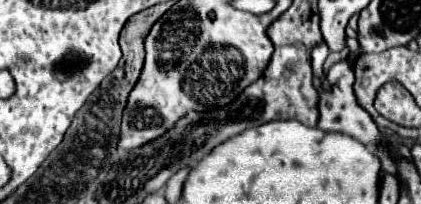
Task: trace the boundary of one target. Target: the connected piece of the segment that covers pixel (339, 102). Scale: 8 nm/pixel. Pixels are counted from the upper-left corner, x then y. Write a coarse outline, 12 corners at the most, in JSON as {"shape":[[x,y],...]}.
{"shape":[[347,60],[326,72],[318,128],[380,144],[382,134],[358,104]]}

